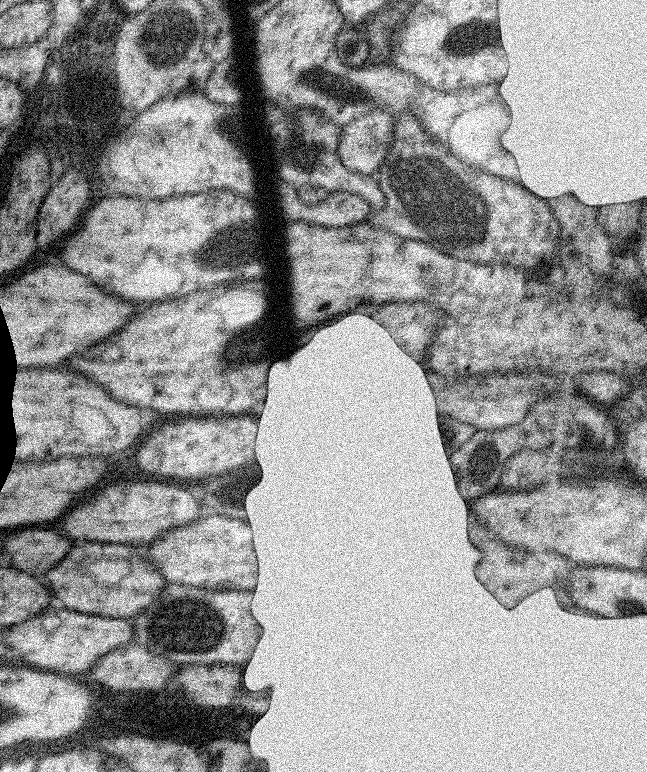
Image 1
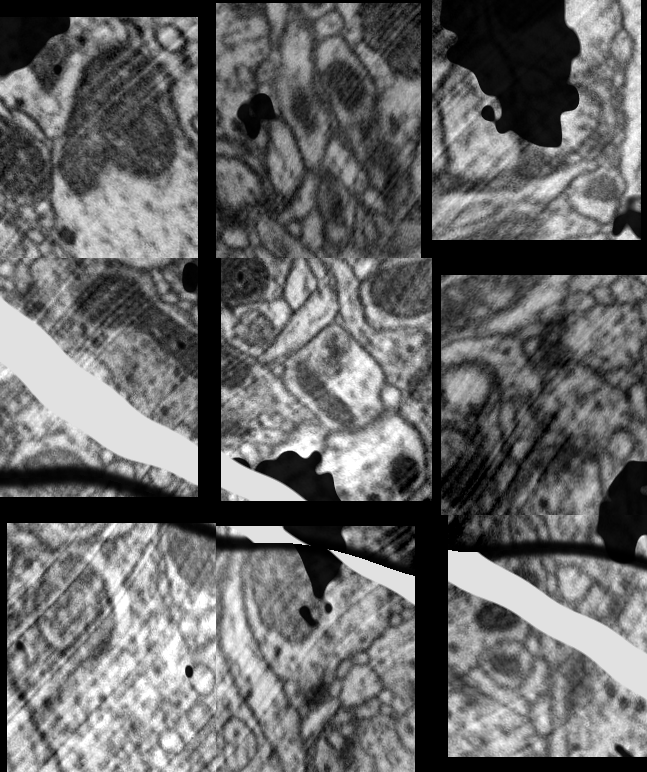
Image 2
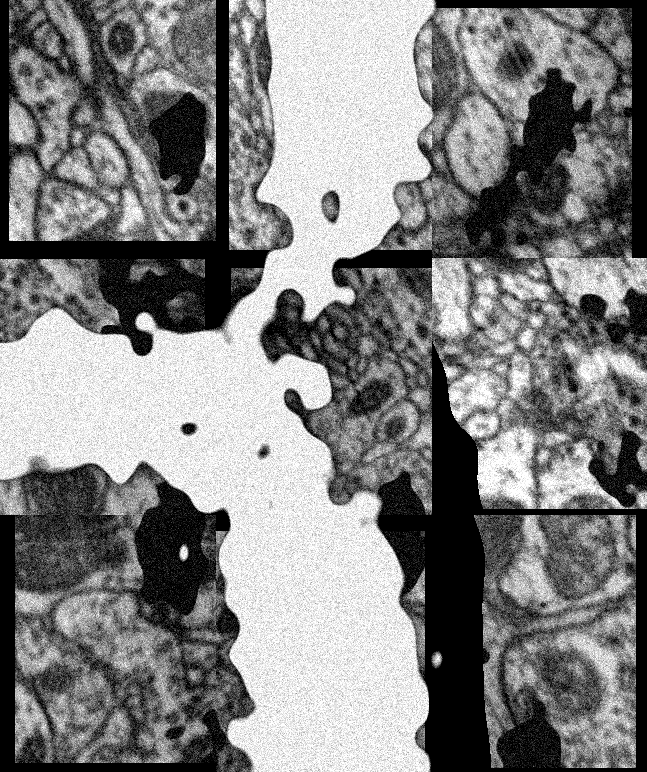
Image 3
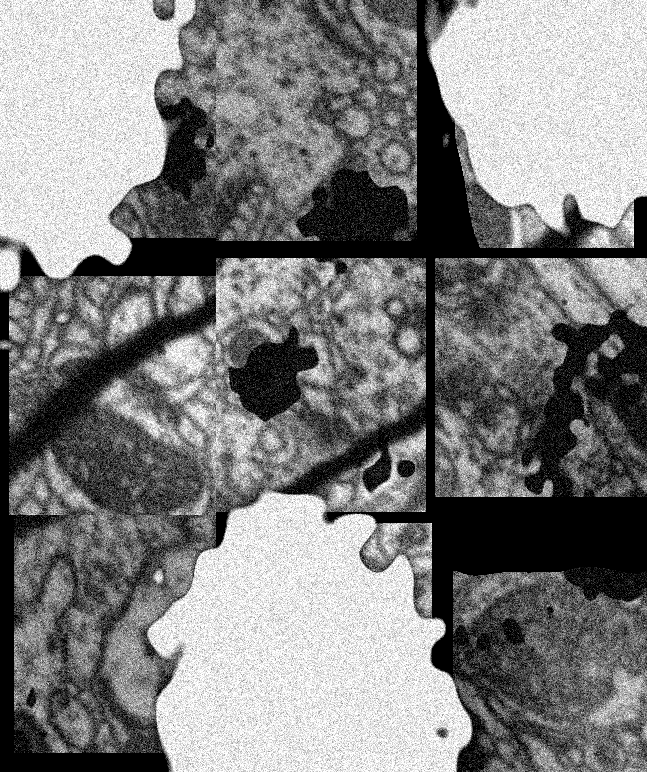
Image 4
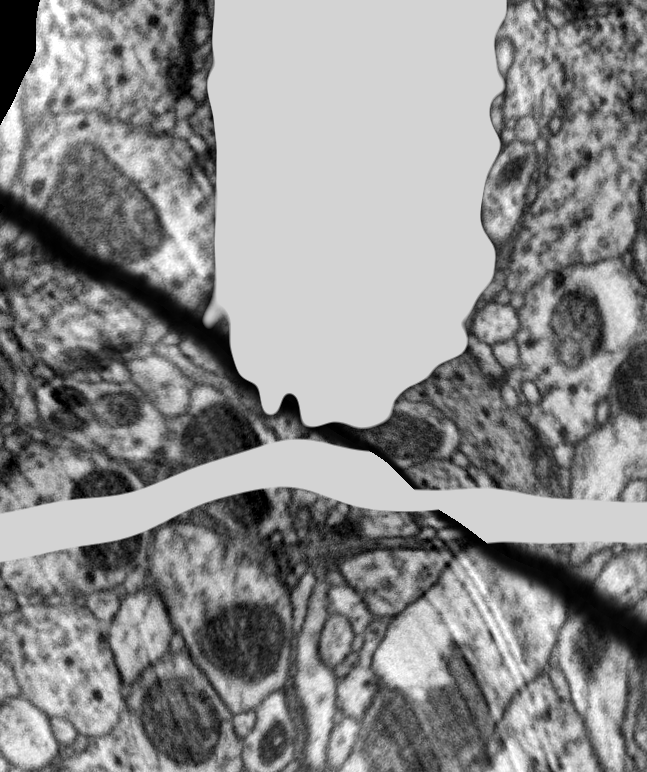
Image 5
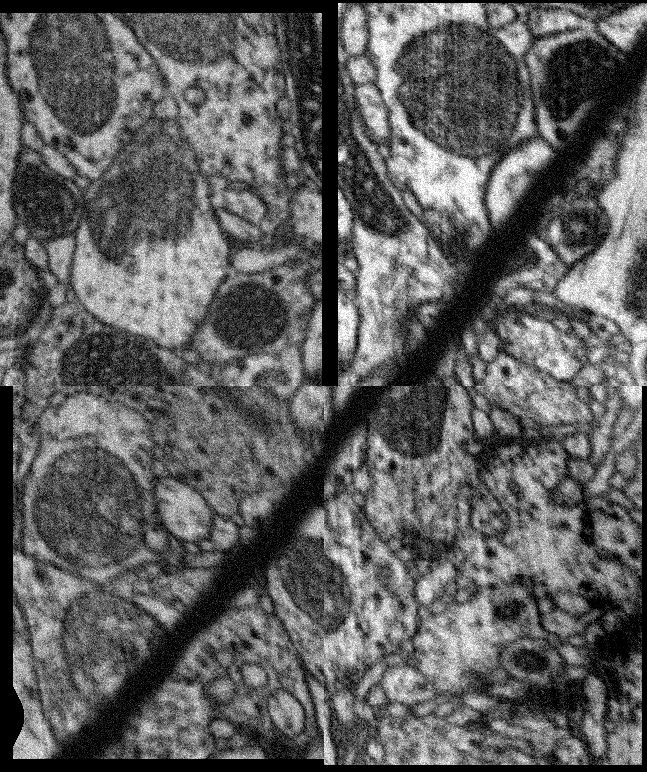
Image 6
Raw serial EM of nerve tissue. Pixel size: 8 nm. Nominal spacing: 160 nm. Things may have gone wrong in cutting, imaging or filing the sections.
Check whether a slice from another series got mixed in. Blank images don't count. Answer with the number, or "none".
1

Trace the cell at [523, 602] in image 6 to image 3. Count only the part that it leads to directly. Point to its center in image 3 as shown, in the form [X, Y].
[346, 425]

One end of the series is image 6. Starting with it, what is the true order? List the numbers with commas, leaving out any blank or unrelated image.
6, 2, 3, 5, 4

